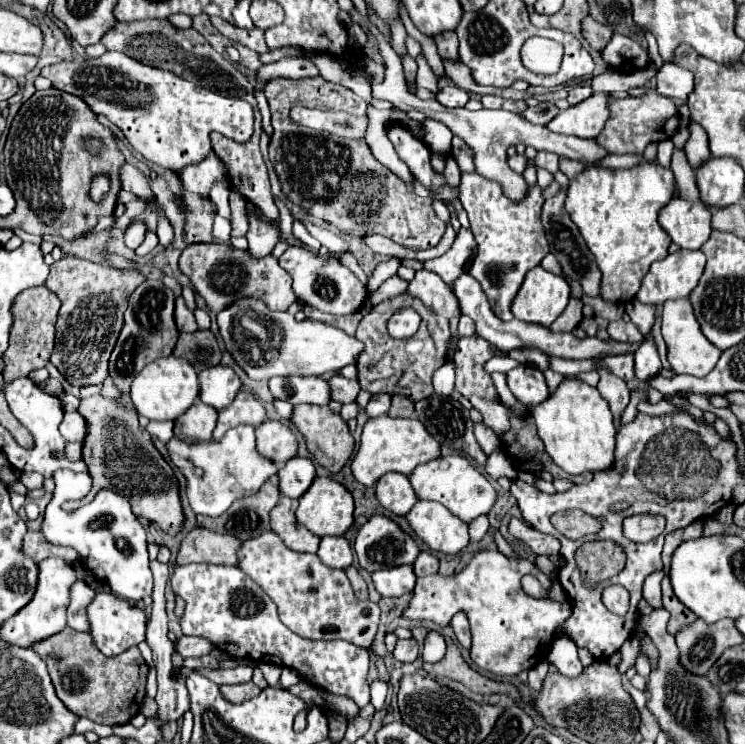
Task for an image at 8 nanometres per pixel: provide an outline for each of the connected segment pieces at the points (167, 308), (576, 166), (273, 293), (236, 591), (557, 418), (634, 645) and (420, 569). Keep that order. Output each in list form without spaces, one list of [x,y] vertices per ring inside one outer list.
[[[146,279],[136,287],[128,299],[128,309],[124,313],[124,327],[116,341],[110,357],[110,377],[122,393],[130,393],[132,377],[140,373],[150,361],[158,357],[168,357],[178,341],[178,329],[174,323],[174,293],[162,281]]]
[[[568,158],[560,159],[560,171],[562,171],[568,179],[574,179],[582,169],[584,169],[584,165],[582,165],[578,160]]]
[[[210,243],[210,245],[188,245],[178,261],[180,271],[192,281],[194,289],[202,295],[206,305],[212,311],[222,311],[230,301],[238,297],[262,297],[264,303],[274,311],[286,311],[294,301],[294,291],[290,287],[290,275],[278,265],[278,259],[266,255],[262,261],[254,261],[248,251],[234,249],[226,243]]]
[[[190,563],[174,569],[172,575],[172,587],[176,595],[180,595],[186,601],[186,611],[180,621],[184,635],[200,635],[210,639],[220,651],[230,653],[232,657],[246,657],[260,663],[276,663],[290,669],[296,669],[300,679],[334,695],[346,695],[350,697],[360,709],[370,703],[372,693],[372,705],[376,713],[386,709],[386,695],[388,695],[388,683],[384,679],[374,681],[368,685],[368,651],[358,649],[356,645],[350,645],[348,641],[336,639],[336,641],[310,641],[302,639],[296,633],[292,633],[280,619],[276,611],[276,603],[238,567],[226,567],[226,565],[206,565],[206,563]]]
[[[564,379],[556,393],[532,409],[532,419],[538,427],[538,437],[544,441],[546,453],[552,461],[570,475],[584,471],[610,471],[614,467],[616,425],[608,401],[590,387],[576,379]]]
[[[636,635],[620,647],[622,661],[620,661],[620,664],[617,666],[620,674],[623,675],[628,671],[628,669],[630,669],[630,667],[634,667],[636,657],[638,657],[638,651],[640,651],[640,641],[638,641],[638,637],[636,637]]]
[[[422,551],[416,561],[414,561],[414,573],[416,577],[426,577],[426,575],[434,575],[438,573],[438,567],[440,567],[440,561],[436,555],[432,555],[430,551]]]

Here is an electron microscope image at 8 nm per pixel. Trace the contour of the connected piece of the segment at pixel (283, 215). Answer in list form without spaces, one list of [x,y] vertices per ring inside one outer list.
[[[274,197],[274,203],[278,205],[278,211],[280,211],[280,229],[282,229],[282,237],[292,237],[292,223],[294,223],[294,219],[292,219],[292,215],[290,215],[290,211],[288,211],[288,207],[284,205],[284,201],[280,201],[278,197]]]

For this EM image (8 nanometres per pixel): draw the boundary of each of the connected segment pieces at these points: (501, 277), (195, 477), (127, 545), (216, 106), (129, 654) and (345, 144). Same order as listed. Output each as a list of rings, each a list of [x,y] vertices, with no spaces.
[[[462,173],[460,201],[468,213],[472,235],[478,245],[476,259],[468,273],[480,281],[492,311],[502,321],[510,321],[514,317],[510,313],[510,301],[514,299],[514,293],[518,293],[524,275],[540,265],[540,261],[548,255],[548,245],[540,223],[540,211],[544,203],[540,187],[530,187],[524,199],[512,201],[502,193],[498,183],[484,179],[478,173]]]
[[[238,425],[230,429],[222,441],[186,443],[178,437],[172,437],[166,443],[166,449],[170,461],[186,477],[186,495],[192,511],[208,517],[218,517],[236,499],[254,495],[268,477],[278,473],[278,465],[256,451],[256,435],[252,425]]]
[[[60,469],[54,473],[56,489],[54,497],[46,507],[42,521],[42,535],[46,541],[54,545],[68,545],[80,553],[82,563],[94,577],[106,583],[116,595],[128,601],[140,601],[142,597],[152,595],[152,573],[148,567],[148,551],[146,551],[146,531],[140,525],[138,517],[130,511],[130,503],[126,497],[116,495],[110,489],[98,491],[92,503],[76,509],[74,513],[66,513],[62,509],[62,501],[84,497],[90,491],[90,477],[86,473],[74,473],[68,469]]]
[[[108,51],[98,59],[80,63],[60,61],[44,67],[40,75],[50,79],[52,87],[82,97],[96,115],[108,117],[146,161],[174,173],[208,157],[212,151],[212,131],[230,137],[240,145],[246,143],[254,131],[254,111],[248,101],[222,97],[170,71],[142,65],[124,53]]]
[[[66,627],[64,631],[34,643],[32,649],[44,659],[60,701],[78,717],[88,717],[94,723],[112,727],[128,723],[136,713],[140,713],[148,665],[138,647],[132,647],[116,657],[106,657],[96,649],[90,633]]]
[[[274,77],[266,83],[264,93],[270,103],[274,127],[270,139],[270,161],[274,163],[282,189],[292,203],[304,207],[318,219],[336,225],[348,235],[366,237],[378,233],[410,249],[430,249],[438,245],[446,231],[446,225],[436,217],[432,199],[418,197],[408,183],[398,179],[388,167],[376,161],[366,141],[346,141],[290,123],[288,111],[294,105],[366,115],[366,101],[362,97],[342,85],[328,83],[322,77]]]

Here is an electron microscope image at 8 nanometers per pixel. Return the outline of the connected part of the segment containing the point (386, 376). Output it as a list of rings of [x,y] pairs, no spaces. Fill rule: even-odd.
[[[394,297],[390,301],[382,301],[376,305],[370,313],[366,313],[358,325],[356,337],[366,345],[362,357],[358,359],[358,383],[364,391],[370,393],[390,393],[390,395],[404,395],[410,401],[418,401],[422,397],[430,397],[434,393],[432,387],[432,373],[446,363],[446,349],[448,349],[448,321],[438,319],[436,313],[430,313],[424,305],[418,305],[418,301],[410,301],[410,297]],[[402,307],[414,307],[422,321],[420,329],[412,339],[394,339],[388,335],[386,323],[388,317],[400,311]],[[384,317],[384,319],[380,319]],[[410,345],[420,345],[420,349],[412,349]]]

